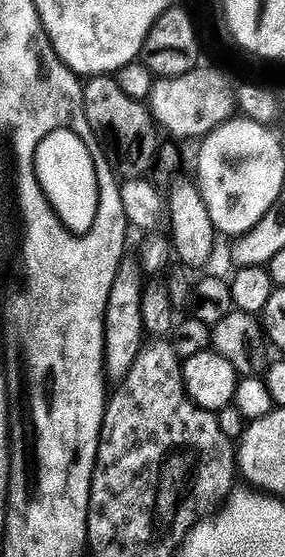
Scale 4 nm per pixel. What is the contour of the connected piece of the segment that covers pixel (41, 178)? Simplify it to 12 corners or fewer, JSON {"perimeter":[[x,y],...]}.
{"perimeter":[[72,129],[39,143],[37,186],[70,234],[97,214],[90,145]]}

